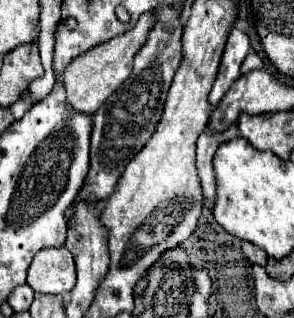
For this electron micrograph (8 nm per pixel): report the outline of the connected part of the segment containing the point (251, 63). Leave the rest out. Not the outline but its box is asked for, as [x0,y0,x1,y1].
[241,52,264,74]

